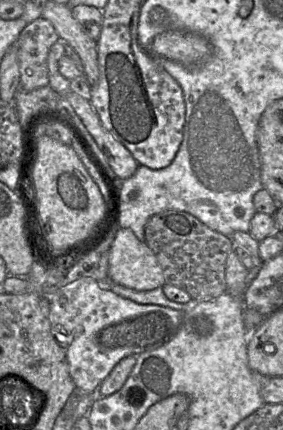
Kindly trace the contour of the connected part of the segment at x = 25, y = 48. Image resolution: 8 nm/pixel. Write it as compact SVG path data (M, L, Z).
M39 17L20 33L16 52L20 71L20 89L27 91L49 85L47 57L51 46L59 41L50 21Z

